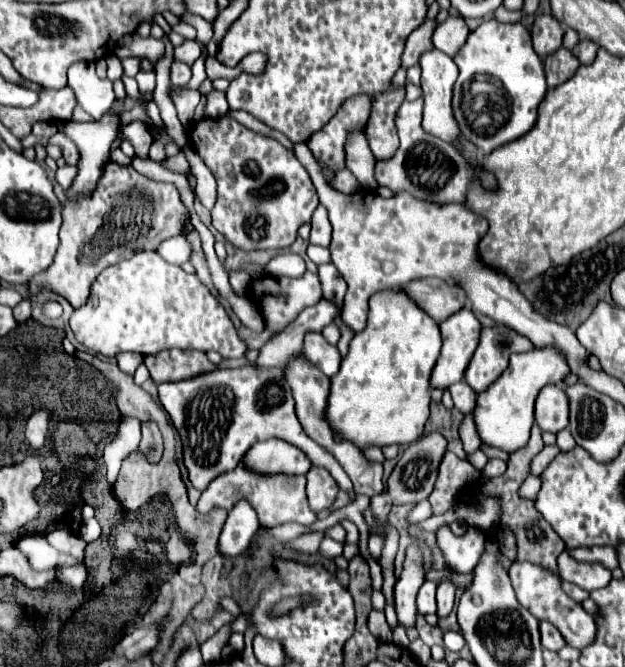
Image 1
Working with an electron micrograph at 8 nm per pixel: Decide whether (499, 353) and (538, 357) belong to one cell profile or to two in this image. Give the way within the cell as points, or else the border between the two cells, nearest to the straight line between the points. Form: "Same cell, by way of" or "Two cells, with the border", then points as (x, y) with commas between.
Two cells, with the border (478, 393), (484, 392), (507, 369), (507, 366), (509, 365), (510, 355), (513, 355), (514, 353), (530, 352), (530, 350), (533, 350), (534, 347)

